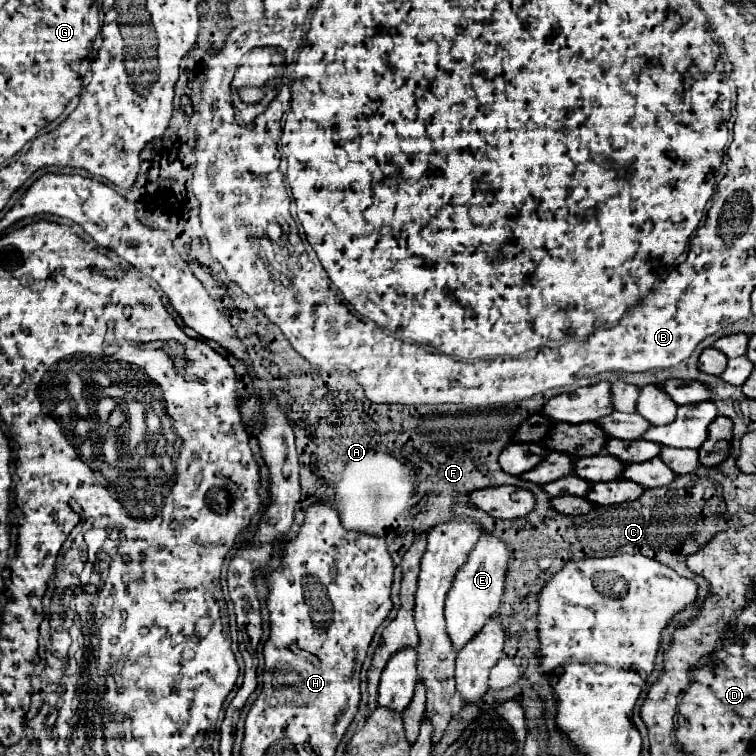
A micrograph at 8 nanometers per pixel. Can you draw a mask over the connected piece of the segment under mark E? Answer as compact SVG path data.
M480 535L476 547L468 555L466 565L458 571L452 589L446 599L446 633L452 641L452 647L458 651L468 643L474 635L482 631L486 621L496 613L500 607L500 597L504 591L504 577L506 577L506 565L508 565L510 551L506 549L506 543L496 539L494 535Z

